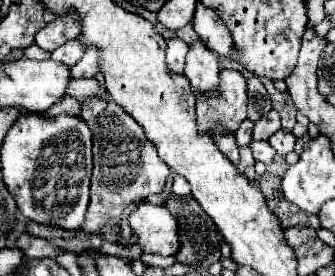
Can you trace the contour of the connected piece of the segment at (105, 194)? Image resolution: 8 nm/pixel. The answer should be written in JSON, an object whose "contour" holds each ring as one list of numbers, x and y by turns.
{"contour":[[90,97,82,103,80,117,88,123,94,143,94,173,90,187,90,205,82,229,90,235,102,235,110,243,122,245,120,217,122,211,142,197,162,193,162,187,170,175,170,167,158,157,156,147,146,139,142,127,118,107,112,99]]}

